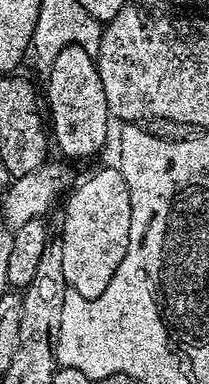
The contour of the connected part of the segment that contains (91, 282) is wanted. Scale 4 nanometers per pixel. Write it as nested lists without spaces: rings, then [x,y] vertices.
[[[116,168],[100,170],[78,186],[67,195],[68,203],[62,207],[62,272],[78,296],[97,298],[106,292],[106,284],[118,272],[118,264],[126,256],[126,244],[130,244],[130,188]]]

